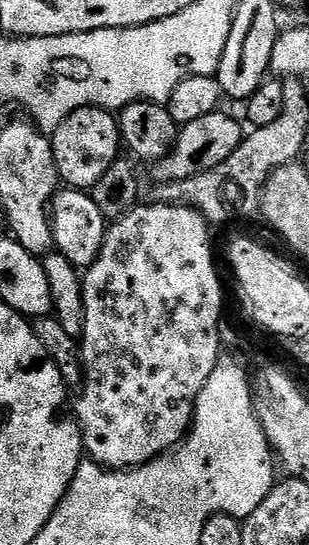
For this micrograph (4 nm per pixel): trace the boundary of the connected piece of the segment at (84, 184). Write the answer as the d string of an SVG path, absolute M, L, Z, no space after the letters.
M84 106L76 110L57 130L51 131L54 160L58 164L60 181L65 187L81 191L91 191L110 164L122 154L120 123L117 115L111 110L102 110L98 106Z

